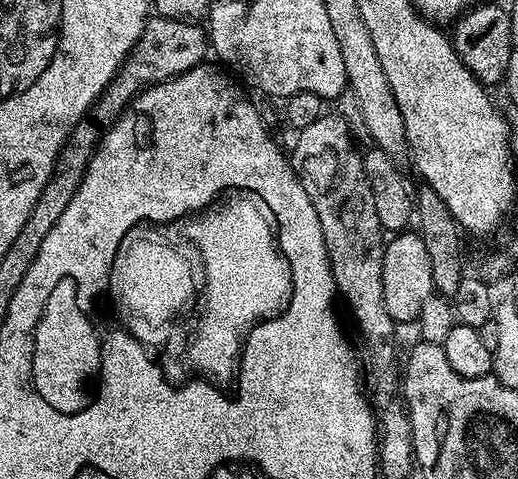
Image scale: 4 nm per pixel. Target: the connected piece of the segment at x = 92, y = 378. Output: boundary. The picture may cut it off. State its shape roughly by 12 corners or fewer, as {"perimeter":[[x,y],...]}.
{"perimeter":[[59,279],[29,351],[53,409],[88,410],[101,338]]}

